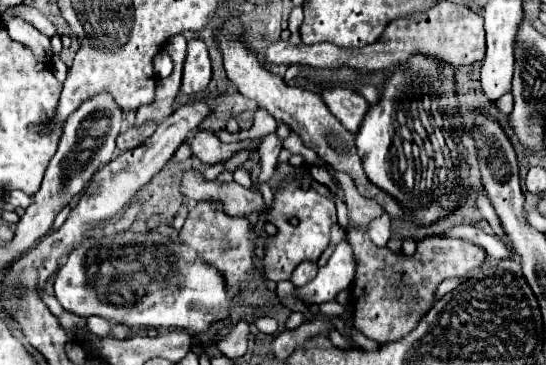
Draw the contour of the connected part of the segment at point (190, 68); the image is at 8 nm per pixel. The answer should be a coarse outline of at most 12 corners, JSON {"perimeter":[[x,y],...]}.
{"perimeter":[[189,39],[181,93],[199,93],[211,81],[201,39]]}

